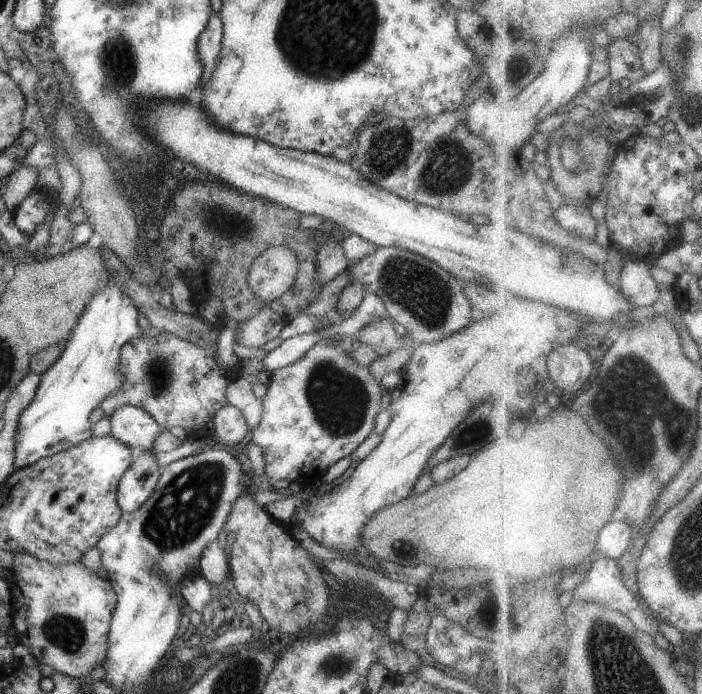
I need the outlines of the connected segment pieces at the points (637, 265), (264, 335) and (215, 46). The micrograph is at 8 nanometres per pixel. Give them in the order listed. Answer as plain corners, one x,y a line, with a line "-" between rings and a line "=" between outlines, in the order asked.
628,261
620,277
620,288
635,307
656,307
659,305
660,286
656,278
650,274
652,265
646,264
646,261
=
262,305
260,312
239,324
235,335
237,344
260,349
264,344
280,337
287,320
273,312
268,305
=
213,11
209,17
209,22
197,41
199,59
204,70
200,90
207,83
214,68
217,66
216,60
219,60
222,38
223,23
221,22
221,17

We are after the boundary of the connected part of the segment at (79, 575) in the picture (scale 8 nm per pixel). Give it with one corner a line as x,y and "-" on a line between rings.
14,551
13,569
7,580
11,593
11,614
17,642
30,649
40,664
67,676
88,676
91,670
102,666
106,657
108,630
117,597
108,578
102,580
80,561
55,564
38,559
23,551

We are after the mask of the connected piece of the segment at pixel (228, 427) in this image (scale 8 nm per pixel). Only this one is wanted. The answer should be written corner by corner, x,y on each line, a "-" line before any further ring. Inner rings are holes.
227,404
214,414
210,435
217,437
217,445
231,449
240,444
249,432
242,414
234,406

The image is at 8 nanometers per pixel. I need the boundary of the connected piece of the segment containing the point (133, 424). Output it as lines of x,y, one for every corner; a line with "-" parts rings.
121,405
110,417
110,435
138,451
151,450
153,441
162,429
144,410
133,405

